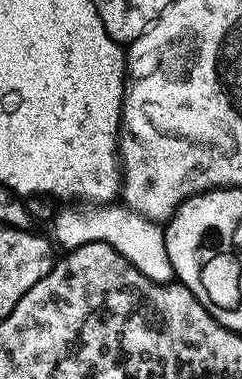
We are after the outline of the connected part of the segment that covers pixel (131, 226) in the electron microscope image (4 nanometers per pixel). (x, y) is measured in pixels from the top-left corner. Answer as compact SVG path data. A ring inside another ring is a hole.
M107 202L102 206L83 206L87 208L63 208L55 216L55 236L53 240L60 249L80 248L89 242L105 242L117 250L145 278L158 284L170 284L167 277L169 250L165 250L164 225L137 214L119 202Z

